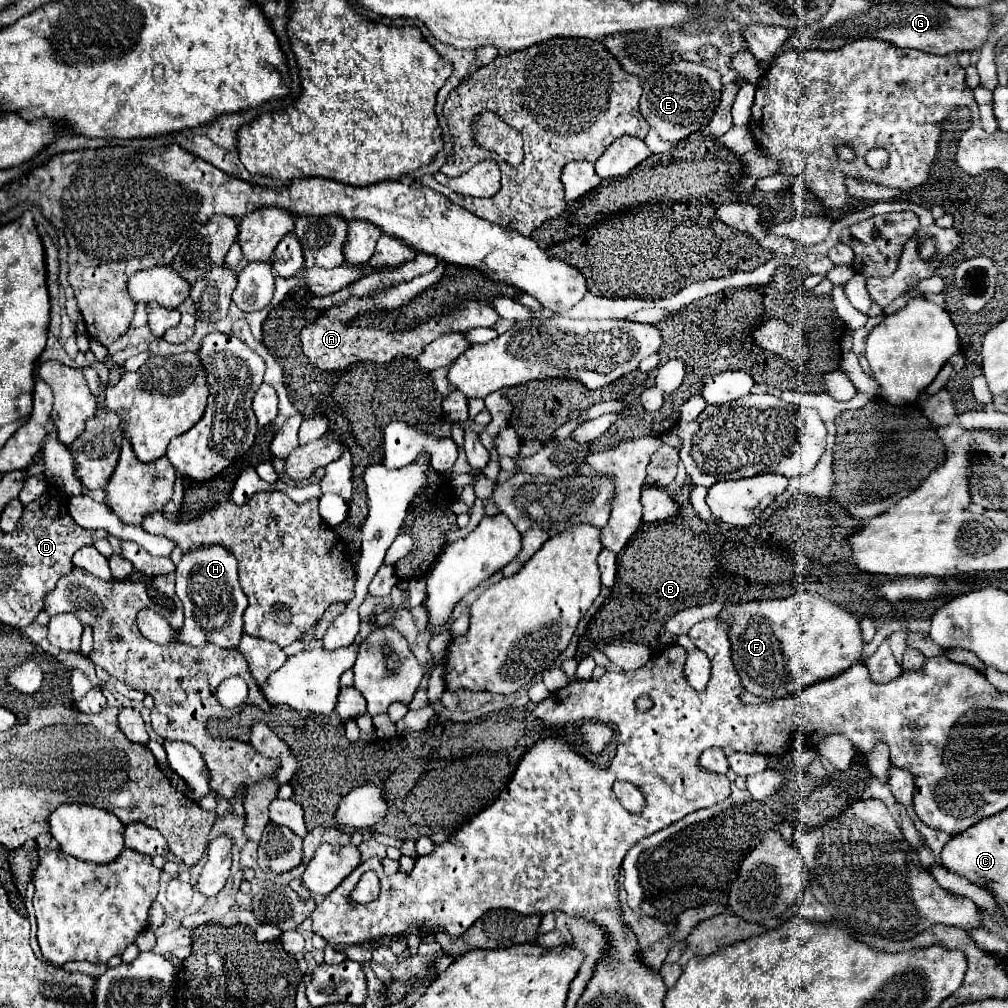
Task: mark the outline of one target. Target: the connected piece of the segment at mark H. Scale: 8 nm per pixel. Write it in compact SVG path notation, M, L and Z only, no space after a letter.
M202 544L200 548L190 548L190 552L186 552L180 560L180 564L176 566L176 594L180 594L182 604L184 604L184 626L180 632L174 632L168 626L167 620L154 612L152 609L143 609L138 614L138 628L140 632L158 644L170 644L172 640L180 640L180 642L188 642L192 646L202 646L206 642L212 642L220 648L236 648L242 636L242 614L248 606L246 594L240 588L238 582L238 560L236 556L222 544Z

